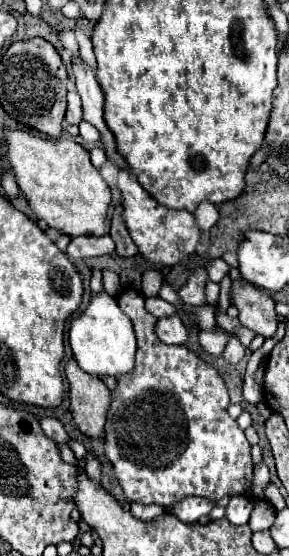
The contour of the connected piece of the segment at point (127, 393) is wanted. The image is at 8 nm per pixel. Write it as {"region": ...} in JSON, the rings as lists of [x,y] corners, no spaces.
{"region":[[[124,286],[116,300],[120,310],[132,320],[138,340],[132,374],[122,374],[116,378],[116,388],[110,394],[112,404],[102,436],[106,460],[114,466],[116,478],[124,490],[124,498],[128,502],[172,506],[188,496],[220,500],[252,494],[254,464],[250,444],[244,432],[238,428],[236,420],[228,416],[226,408],[230,404],[230,396],[222,374],[186,346],[168,346],[156,338],[158,320],[146,310],[146,298],[140,290]]]}

